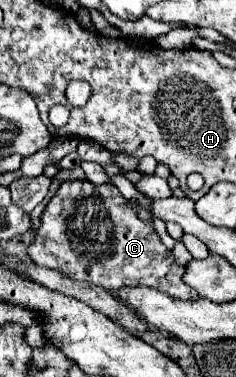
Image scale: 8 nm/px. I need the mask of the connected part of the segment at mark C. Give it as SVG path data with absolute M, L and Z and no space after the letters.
M62 182L54 198L46 204L40 216L40 228L26 252L36 266L46 266L62 276L92 282L106 290L150 286L168 292L172 298L198 298L198 294L182 282L184 266L174 262L172 252L162 244L154 228L138 218L136 208L126 206L126 198L112 182Z

